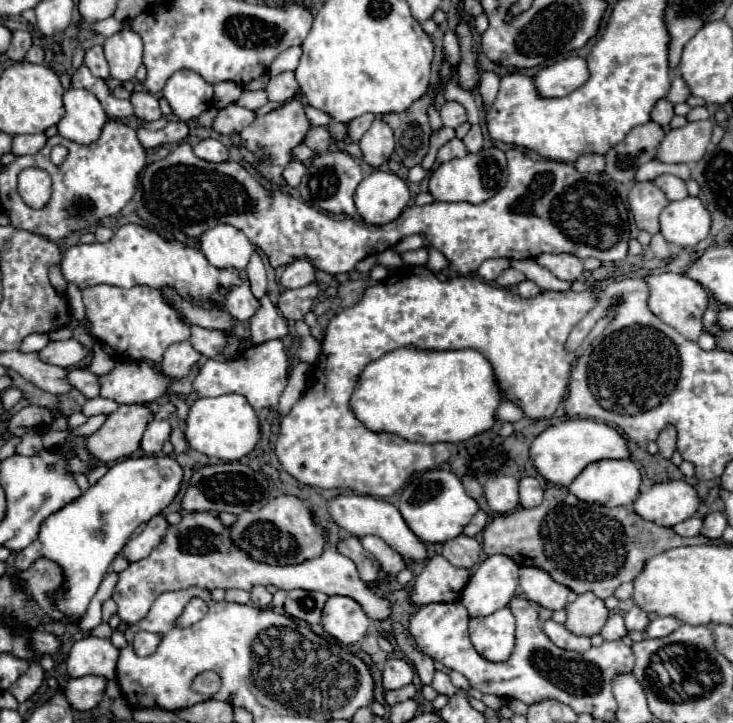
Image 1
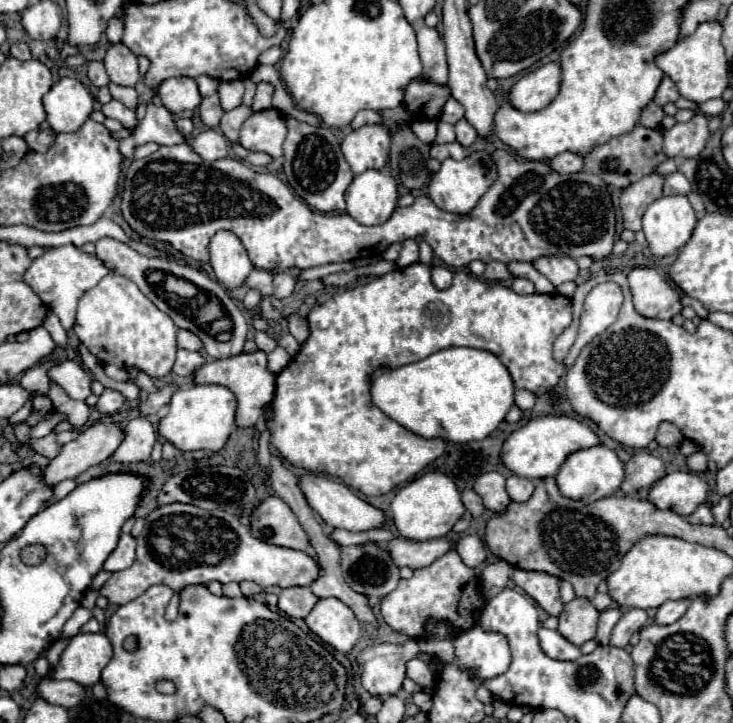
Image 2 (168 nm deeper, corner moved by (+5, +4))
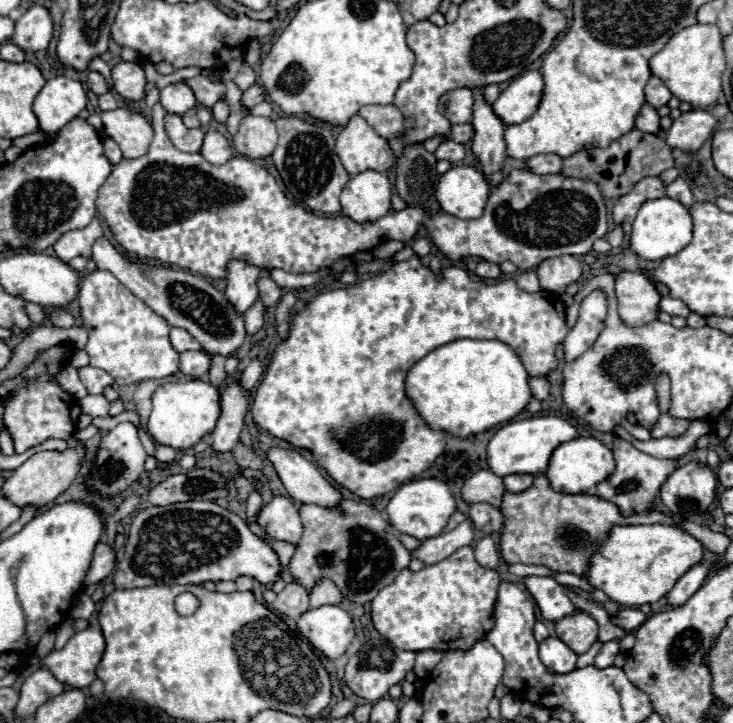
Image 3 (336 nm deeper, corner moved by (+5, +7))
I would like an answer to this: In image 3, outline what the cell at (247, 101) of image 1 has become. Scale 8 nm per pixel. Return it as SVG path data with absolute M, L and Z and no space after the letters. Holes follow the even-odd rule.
M243 64L241 66L241 70L237 72L237 76L235 76L235 84L239 86L239 90L247 90L249 86L253 86L255 84L255 72L251 70L251 66L249 64Z

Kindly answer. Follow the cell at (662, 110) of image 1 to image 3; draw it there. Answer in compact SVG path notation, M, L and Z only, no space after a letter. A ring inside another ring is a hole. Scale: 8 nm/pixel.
M643 104L637 120L635 120L635 128L641 132L649 132L649 134L657 134L659 128L659 114L655 108L649 108L649 104Z

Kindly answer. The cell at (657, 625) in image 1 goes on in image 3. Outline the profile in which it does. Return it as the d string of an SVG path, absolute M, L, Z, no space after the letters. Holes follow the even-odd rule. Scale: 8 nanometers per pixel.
M699 562L699 564L695 564L695 566L691 566L691 568L675 582L675 586L671 588L671 592L667 594L669 604L671 604L673 608L685 604L685 602L701 588L707 572L709 572L707 562Z

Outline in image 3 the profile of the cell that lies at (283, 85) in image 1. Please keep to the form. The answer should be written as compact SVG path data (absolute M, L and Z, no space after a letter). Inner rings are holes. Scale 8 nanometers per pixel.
M251 86L249 90L243 92L243 98L241 98L241 104L247 106L247 108L253 108L257 104L261 104L265 100L265 92L261 92L261 86Z

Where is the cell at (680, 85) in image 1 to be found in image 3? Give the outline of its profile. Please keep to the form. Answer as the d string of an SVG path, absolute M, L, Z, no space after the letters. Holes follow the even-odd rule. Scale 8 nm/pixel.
M651 76L647 86L645 86L645 100L653 108L661 108L661 106L665 106L671 100L671 92L667 90L667 86L659 78Z

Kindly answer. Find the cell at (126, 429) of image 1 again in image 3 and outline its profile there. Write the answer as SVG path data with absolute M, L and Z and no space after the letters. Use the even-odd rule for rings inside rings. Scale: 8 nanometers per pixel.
M81 446L67 448L65 452L37 452L25 464L21 464L19 468L15 468L11 472L11 476L5 480L5 484L1 488L3 496L19 508L27 508L27 506L43 508L47 504L51 504L63 490L67 490L71 486L71 482L75 480L77 472L79 472L81 458L83 458Z

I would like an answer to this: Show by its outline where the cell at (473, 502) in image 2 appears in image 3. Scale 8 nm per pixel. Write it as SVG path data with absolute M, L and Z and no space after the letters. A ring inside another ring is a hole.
M471 504L469 508L469 518L475 524L477 530L485 532L485 534L493 534L493 532L501 532L505 526L505 516L499 508L491 506L491 504Z

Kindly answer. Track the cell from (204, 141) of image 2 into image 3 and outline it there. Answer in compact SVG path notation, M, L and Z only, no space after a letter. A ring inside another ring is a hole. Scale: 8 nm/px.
M209 130L205 134L205 142L203 142L203 148L201 148L201 156L215 164L215 166L221 166L225 164L227 160L233 158L233 148L231 148L231 142L225 134L217 132L217 130Z

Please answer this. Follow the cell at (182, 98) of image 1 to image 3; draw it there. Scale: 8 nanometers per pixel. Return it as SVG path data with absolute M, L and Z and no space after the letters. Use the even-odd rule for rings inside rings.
M175 82L169 84L161 90L161 106L169 112L169 114L185 114L187 110L197 106L197 100L193 96L193 90L183 84L183 82Z

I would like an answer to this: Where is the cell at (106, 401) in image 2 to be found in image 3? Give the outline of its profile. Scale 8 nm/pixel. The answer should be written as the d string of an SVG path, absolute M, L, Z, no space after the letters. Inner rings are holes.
M85 396L83 400L79 400L81 404L81 410L83 414L89 414L89 416L107 416L109 412L109 402L105 400L105 396Z

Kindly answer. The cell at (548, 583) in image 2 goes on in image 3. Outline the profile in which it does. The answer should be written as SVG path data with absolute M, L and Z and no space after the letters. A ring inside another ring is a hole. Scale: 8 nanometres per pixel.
M529 576L529 578L525 578L525 586L531 592L531 596L535 598L543 618L549 622L557 622L577 610L577 606L569 600L569 596L565 592L565 586L557 584L549 576L541 576L541 578Z

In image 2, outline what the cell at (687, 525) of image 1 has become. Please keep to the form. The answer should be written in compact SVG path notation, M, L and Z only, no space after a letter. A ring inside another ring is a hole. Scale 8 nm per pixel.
M701 505L697 507L689 517L687 517L689 523L697 525L697 523L703 523L703 525L713 525L713 515L711 515L711 509L709 505Z

